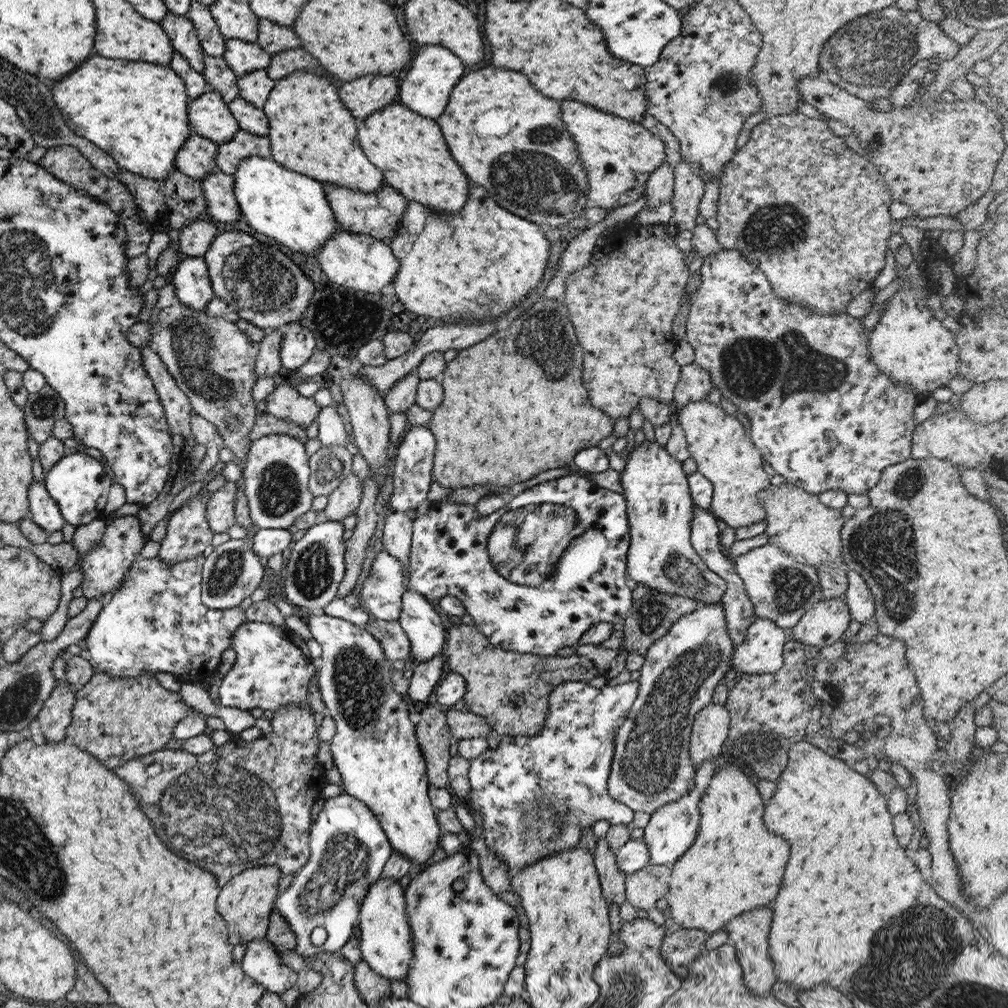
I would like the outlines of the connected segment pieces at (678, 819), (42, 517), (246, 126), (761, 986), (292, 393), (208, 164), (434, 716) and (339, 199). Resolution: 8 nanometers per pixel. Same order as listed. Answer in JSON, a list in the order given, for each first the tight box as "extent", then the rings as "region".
[{"extent":[641,757,718,867],"region":[[[718,757],[703,761],[695,768],[694,785],[685,796],[678,798],[675,802],[669,802],[650,814],[641,837],[648,848],[649,863],[670,867],[691,846],[699,825],[698,802],[701,791],[705,790],[711,775],[718,768]]]},{"extent":[28,481,64,533],"region":[[[31,481],[28,486],[28,517],[44,531],[52,533],[63,526],[64,518],[57,504],[46,491],[44,481]]]},{"extent":[226,97,268,137],"region":[[[240,97],[231,100],[226,106],[239,129],[255,136],[267,137],[268,121],[262,108],[252,106]]]},{"extent":[723,906,773,996],"region":[[[763,906],[763,908],[755,908],[755,910],[742,912],[730,918],[723,928],[724,932],[728,934],[729,944],[735,950],[738,965],[743,970],[743,982],[749,988],[749,992],[753,992],[757,996],[767,992],[769,986],[773,984],[773,962],[769,960],[769,954],[767,954],[767,934],[769,934],[771,918],[773,918],[771,908]]]},{"extent":[261,383,320,428],"region":[[[284,383],[273,387],[263,400],[261,408],[275,418],[287,419],[300,428],[305,428],[316,418],[320,406],[311,397],[299,395],[294,386]]]},{"extent":[173,132,217,181],"region":[[[192,132],[173,157],[174,168],[199,181],[206,174],[217,171],[215,154],[217,146],[213,142]]]},{"extent":[416,704,453,788],"region":[[[426,704],[420,709],[420,720],[416,723],[416,739],[421,756],[426,764],[426,777],[428,784],[435,788],[447,787],[447,767],[449,757],[449,743],[453,740],[446,723],[445,713],[437,707]]]},{"extent":[320,183,407,243],"region":[[[320,183],[325,193],[325,200],[337,221],[337,226],[350,233],[366,234],[385,243],[389,242],[399,227],[403,210],[407,206],[406,198],[387,184],[371,192],[349,190],[336,184]]]}]

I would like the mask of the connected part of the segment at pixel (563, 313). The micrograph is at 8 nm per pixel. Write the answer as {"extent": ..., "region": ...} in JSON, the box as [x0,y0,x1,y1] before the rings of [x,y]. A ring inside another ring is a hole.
{"extent":[428,299,614,489],"region":[[[539,299],[503,330],[497,330],[493,336],[489,336],[483,342],[477,342],[469,348],[459,349],[457,356],[445,365],[440,374],[440,382],[443,384],[443,402],[434,408],[428,429],[435,436],[435,450],[432,464],[432,481],[437,482],[443,488],[460,489],[468,486],[489,486],[489,488],[503,488],[507,484],[523,482],[533,478],[539,472],[551,470],[551,468],[563,468],[572,462],[577,451],[595,447],[599,440],[612,434],[614,420],[603,414],[598,407],[591,406],[587,392],[581,388],[582,350],[576,339],[573,325],[568,319],[566,306],[561,300]]]}

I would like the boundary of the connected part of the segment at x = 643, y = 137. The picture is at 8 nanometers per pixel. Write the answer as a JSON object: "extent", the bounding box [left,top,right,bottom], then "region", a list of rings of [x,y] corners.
{"extent":[560,102,665,211],"region":[[[561,102],[560,114],[587,179],[587,205],[612,211],[643,196],[649,173],[661,165],[665,157],[665,145],[659,137],[640,123],[593,110],[581,102]]]}

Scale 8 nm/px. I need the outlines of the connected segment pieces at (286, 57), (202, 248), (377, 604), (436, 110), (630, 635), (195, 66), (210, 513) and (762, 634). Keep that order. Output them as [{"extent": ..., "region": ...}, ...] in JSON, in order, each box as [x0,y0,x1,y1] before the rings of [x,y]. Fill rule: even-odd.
[{"extent":[264,48,317,82],"region":[[[292,48],[270,55],[269,64],[265,67],[264,72],[271,81],[277,82],[295,70],[307,70],[315,64],[317,62],[305,50]]]},{"extent":[177,220,220,257],"region":[[[196,220],[179,230],[177,252],[182,257],[202,257],[219,232],[220,226],[216,223]]]},{"extent":[360,553,404,621],"region":[[[378,553],[360,590],[367,612],[377,619],[398,621],[400,599],[404,592],[401,586],[401,565],[393,556]]]},{"extent":[397,45,463,118],"region":[[[437,45],[421,46],[406,70],[399,77],[397,102],[423,118],[437,118],[447,106],[449,93],[463,74],[463,64],[446,48]]]},{"extent":[621,584,698,655],"region":[[[641,584],[635,586],[635,590],[632,591],[632,597],[630,612],[621,622],[623,624],[621,632],[624,638],[622,640],[622,648],[627,652],[635,652],[641,655],[653,642],[661,638],[677,619],[692,612],[698,605],[693,599],[676,594],[658,593],[655,590],[641,586]]]},{"extent":[159,12,205,72],"region":[[[168,12],[159,23],[168,36],[172,50],[178,52],[192,70],[201,72],[205,54],[201,50],[192,22],[186,16],[177,16]]]},{"extent":[205,481,237,534],"region":[[[227,481],[217,491],[210,493],[205,514],[208,527],[213,534],[226,532],[227,528],[235,523],[234,502],[237,489],[235,482]]]},{"extent":[730,618,788,674],"region":[[[756,618],[754,622],[747,627],[745,636],[732,651],[730,658],[731,667],[738,673],[747,674],[767,674],[779,670],[782,665],[782,648],[786,643],[788,632],[779,628],[765,618]]]}]

